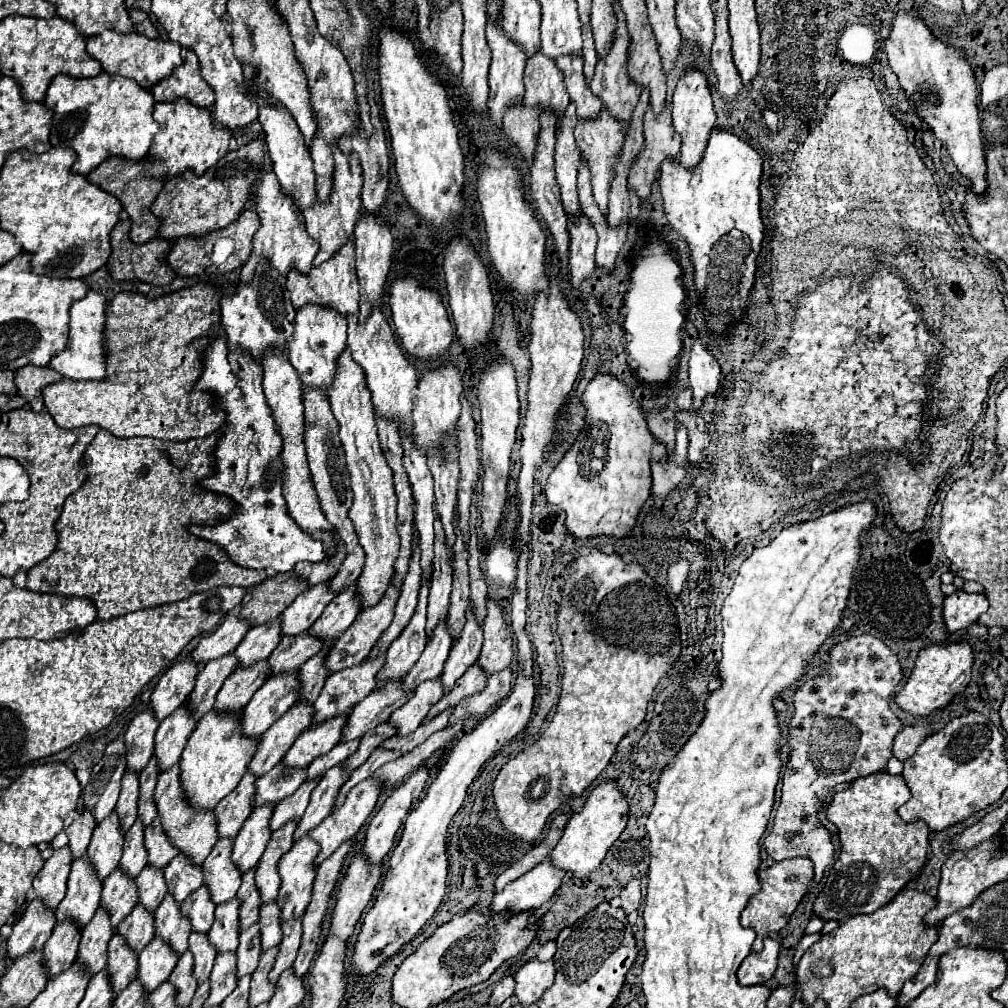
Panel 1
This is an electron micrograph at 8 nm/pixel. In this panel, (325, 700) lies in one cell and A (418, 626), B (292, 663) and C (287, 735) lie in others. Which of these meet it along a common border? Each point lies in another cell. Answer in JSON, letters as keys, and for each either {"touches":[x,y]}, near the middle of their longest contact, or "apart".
{"A":{"touches":[379,668]},"B":"apart","C":{"touches":[314,713]}}

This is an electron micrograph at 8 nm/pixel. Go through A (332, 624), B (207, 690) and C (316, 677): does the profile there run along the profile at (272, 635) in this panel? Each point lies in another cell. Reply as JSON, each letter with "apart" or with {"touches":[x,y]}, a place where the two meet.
{"A":"apart","B":{"touches":[236,657]},"C":"apart"}

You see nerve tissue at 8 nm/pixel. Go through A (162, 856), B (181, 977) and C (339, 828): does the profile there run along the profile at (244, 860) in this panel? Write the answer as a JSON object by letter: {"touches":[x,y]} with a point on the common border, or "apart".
{"A":"apart","B":"apart","C":"apart"}

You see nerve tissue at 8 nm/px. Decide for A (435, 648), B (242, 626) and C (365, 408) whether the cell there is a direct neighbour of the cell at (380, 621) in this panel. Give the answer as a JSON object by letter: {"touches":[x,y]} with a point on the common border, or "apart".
{"A":"apart","B":"apart","C":{"touches":[382,596]}}

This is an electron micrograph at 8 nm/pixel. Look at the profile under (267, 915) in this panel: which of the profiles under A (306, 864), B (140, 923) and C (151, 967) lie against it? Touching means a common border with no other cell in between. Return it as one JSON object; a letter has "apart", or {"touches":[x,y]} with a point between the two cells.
{"A":{"touches":[279,911]},"B":"apart","C":"apart"}

